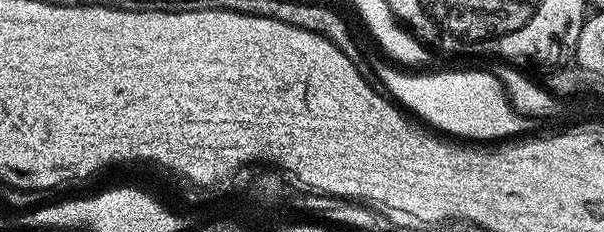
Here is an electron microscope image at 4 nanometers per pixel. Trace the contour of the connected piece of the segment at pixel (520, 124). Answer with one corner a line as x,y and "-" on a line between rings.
381,60
377,66
376,81
396,105
404,108
410,115
418,114
413,116
420,119
422,123
430,122
425,124
432,127
434,131
457,140
472,140
477,144
496,144
502,140
513,140
524,135
526,133
524,130
531,125
530,119
511,105
503,84
488,69
441,70
438,74
423,73
427,72
410,72
399,65

